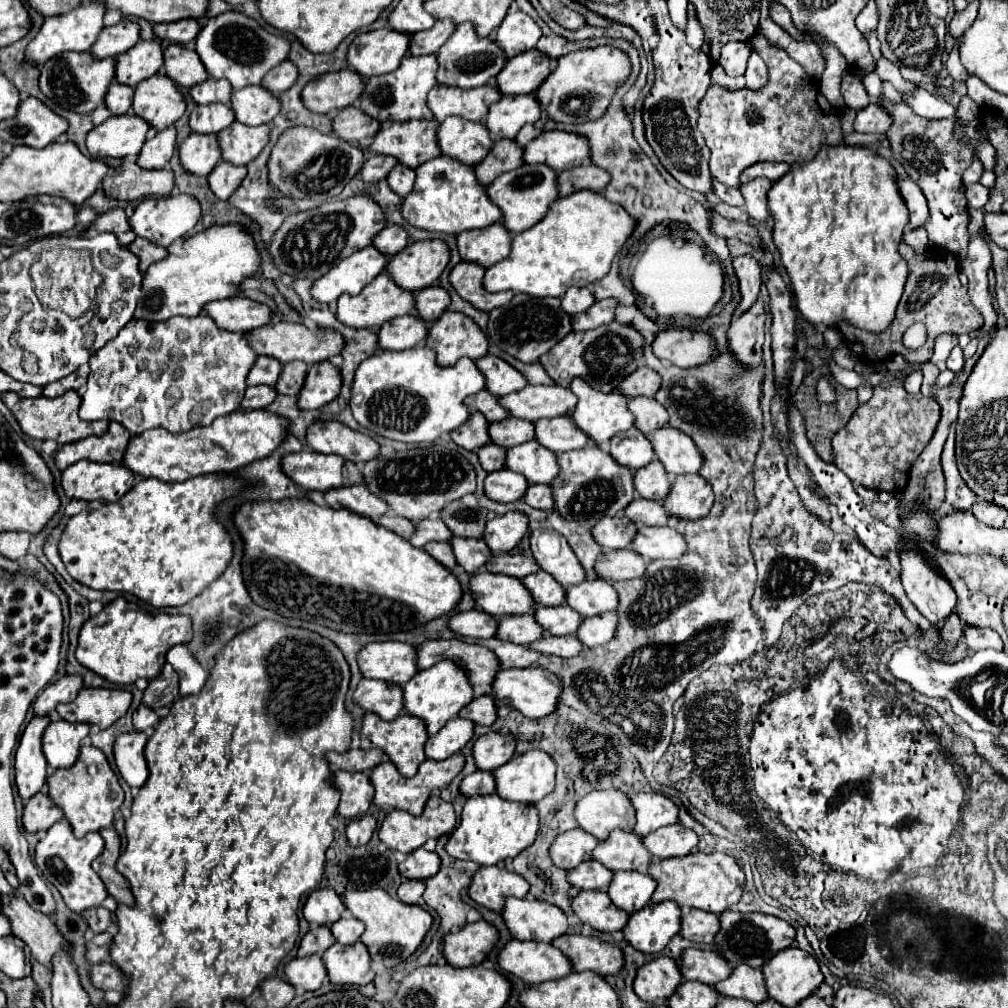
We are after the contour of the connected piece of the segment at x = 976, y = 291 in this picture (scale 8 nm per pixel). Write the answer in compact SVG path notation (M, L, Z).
M983 230L971 236L971 246L967 248L967 258L961 262L961 270L969 278L969 296L971 302L985 318L985 326L981 328L981 336L991 332L997 324L999 312L993 308L995 298L987 288L987 270L991 268L991 250L983 238Z

